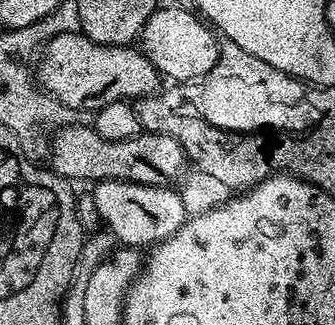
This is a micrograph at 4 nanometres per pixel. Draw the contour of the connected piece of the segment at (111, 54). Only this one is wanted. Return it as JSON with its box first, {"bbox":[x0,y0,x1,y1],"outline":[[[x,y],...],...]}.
{"bbox":[35,32,163,112],"outline":[[[80,32],[57,34],[46,42],[35,66],[35,78],[46,94],[69,109],[84,112],[99,111],[107,104],[146,98],[157,93],[163,82],[155,64],[151,64],[140,49],[132,45],[104,46]]]}

